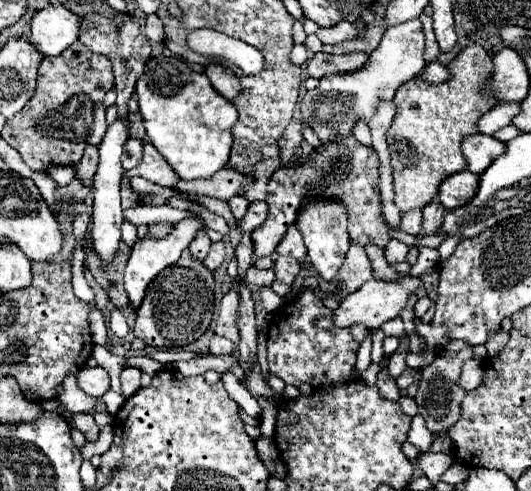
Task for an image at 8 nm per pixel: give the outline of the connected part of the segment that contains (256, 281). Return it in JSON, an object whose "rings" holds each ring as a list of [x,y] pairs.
{"rings":[[[249,268],[247,270],[247,276],[245,276],[245,284],[251,286],[251,288],[263,288],[263,286],[271,286],[275,278],[275,270],[269,268],[269,270],[261,270],[261,268]]]}

